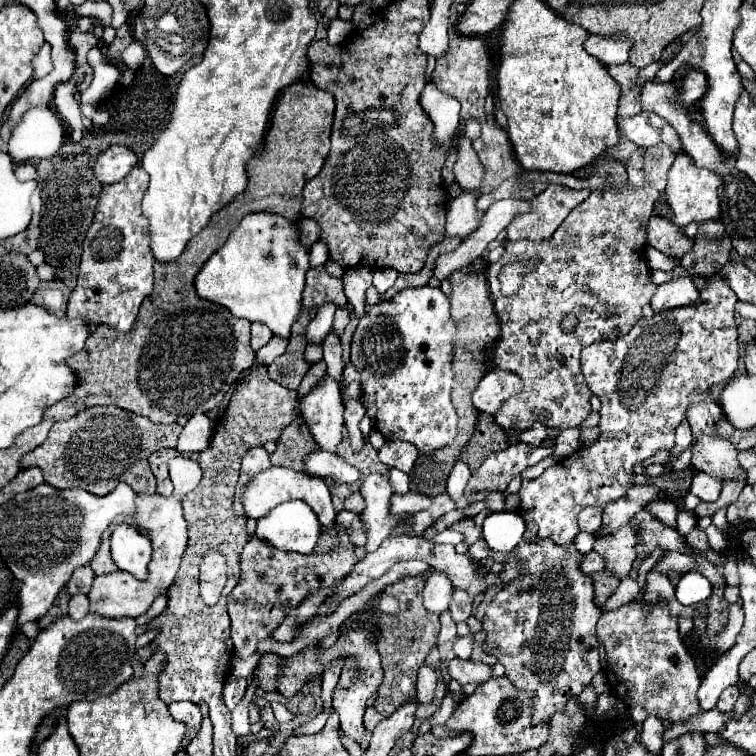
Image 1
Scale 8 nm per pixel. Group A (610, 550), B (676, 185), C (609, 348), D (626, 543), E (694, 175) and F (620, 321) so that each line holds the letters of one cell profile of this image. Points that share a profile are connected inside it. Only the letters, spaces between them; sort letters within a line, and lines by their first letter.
A D
B E
C
F

